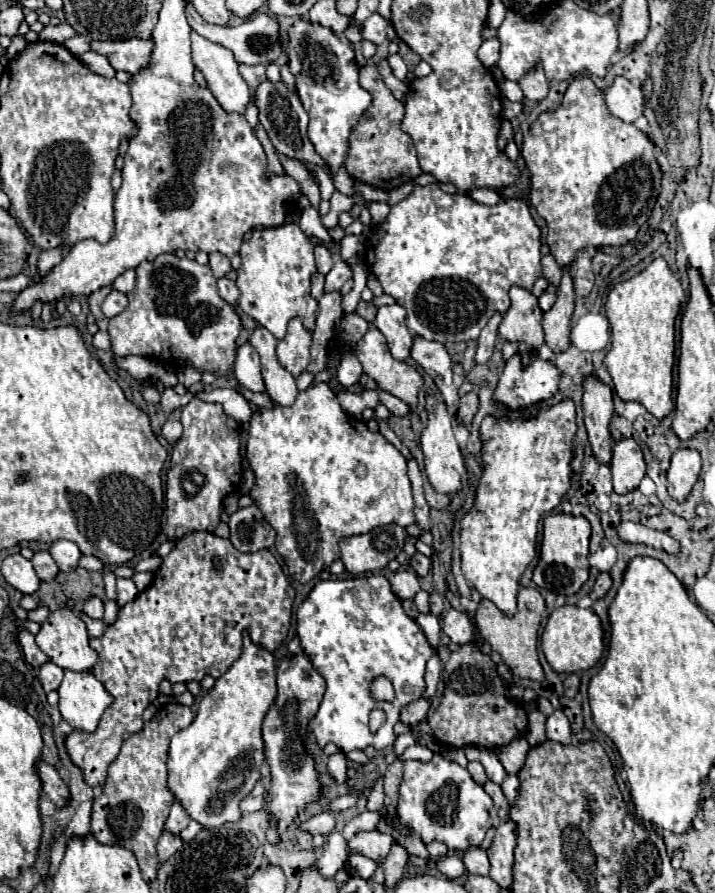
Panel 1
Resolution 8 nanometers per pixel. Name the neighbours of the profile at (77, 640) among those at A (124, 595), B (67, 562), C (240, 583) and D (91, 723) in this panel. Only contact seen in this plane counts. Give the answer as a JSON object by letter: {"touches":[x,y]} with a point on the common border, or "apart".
{"A":"apart","B":"apart","C":{"touches":[96,653]},"D":{"touches":[78,671]}}

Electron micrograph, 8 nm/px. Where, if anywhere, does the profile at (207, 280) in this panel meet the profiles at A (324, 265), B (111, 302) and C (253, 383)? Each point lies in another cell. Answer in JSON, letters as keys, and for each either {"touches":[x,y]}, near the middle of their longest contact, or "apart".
{"A":"apart","B":{"touches":[122,310]},"C":{"touches":[234,361]}}

